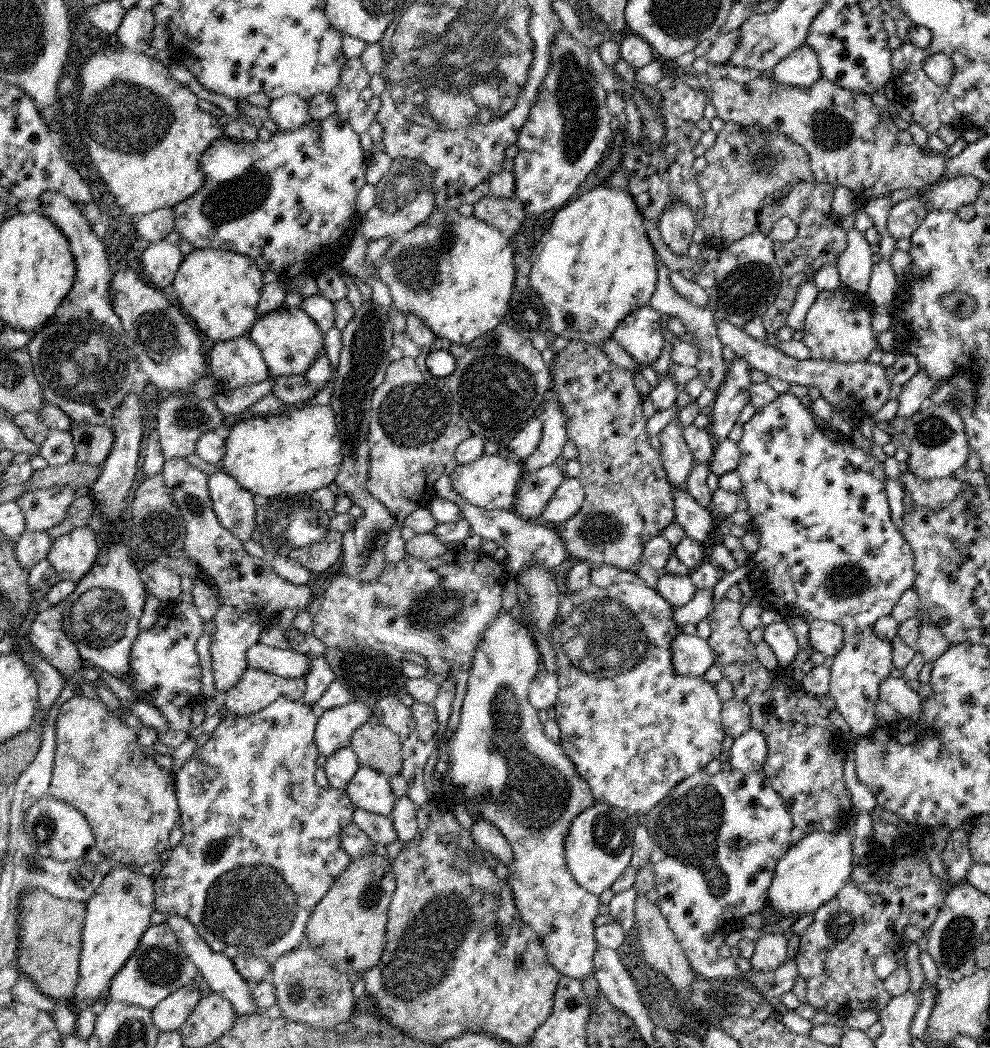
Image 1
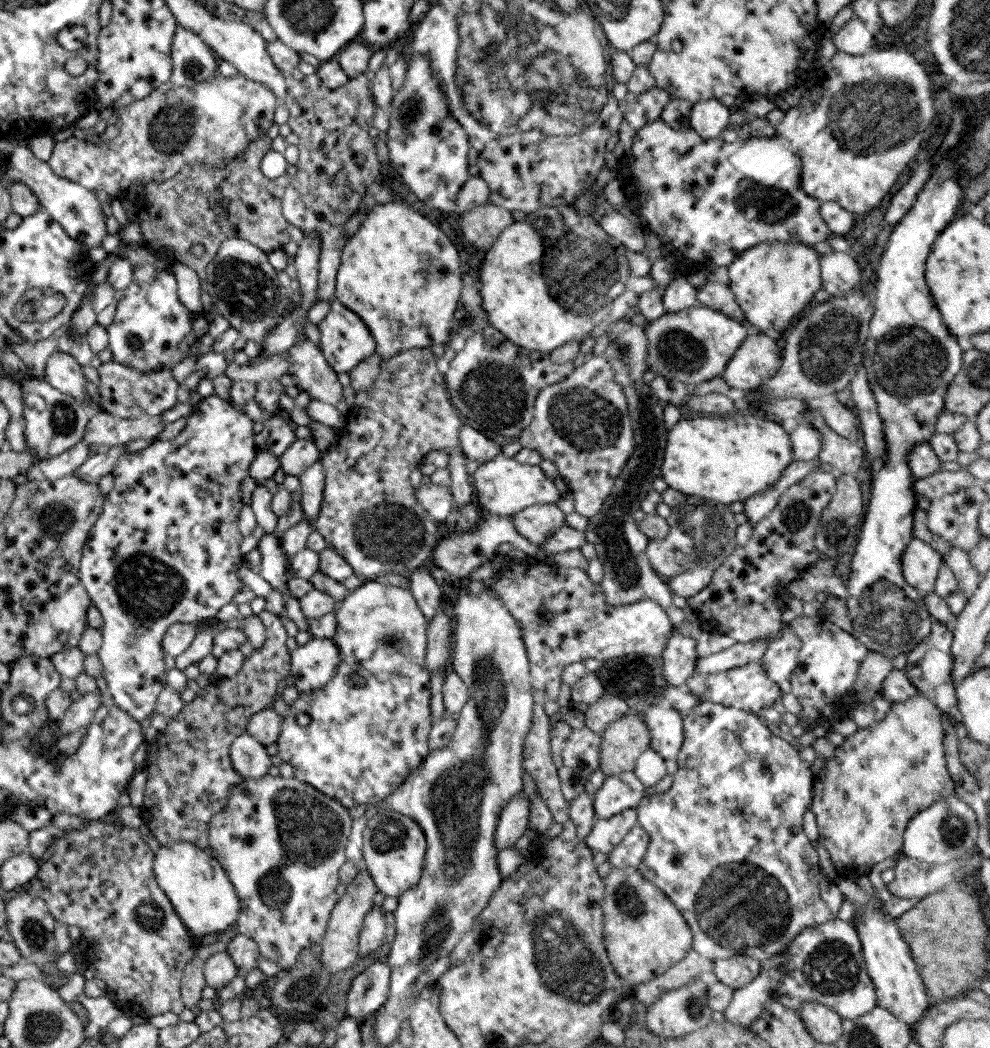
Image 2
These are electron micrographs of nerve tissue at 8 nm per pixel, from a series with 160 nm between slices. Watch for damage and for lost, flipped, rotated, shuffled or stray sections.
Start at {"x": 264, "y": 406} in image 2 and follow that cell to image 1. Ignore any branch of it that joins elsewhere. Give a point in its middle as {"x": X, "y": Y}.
{"x": 698, "y": 322}

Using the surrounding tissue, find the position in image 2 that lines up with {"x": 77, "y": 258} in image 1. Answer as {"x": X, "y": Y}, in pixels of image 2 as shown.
{"x": 912, "y": 258}

